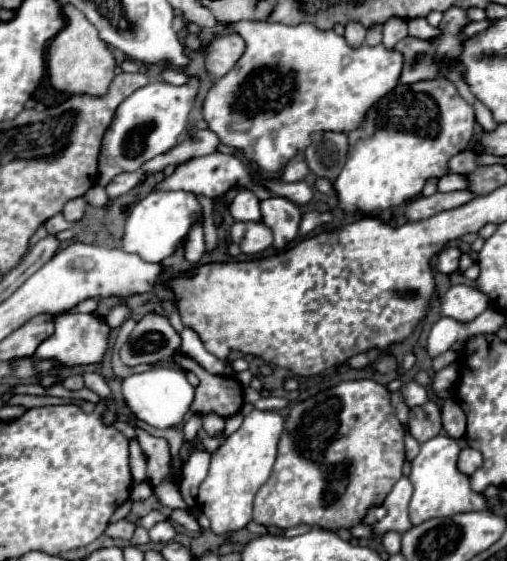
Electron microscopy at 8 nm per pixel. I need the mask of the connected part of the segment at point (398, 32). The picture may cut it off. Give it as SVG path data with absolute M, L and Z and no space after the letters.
M393 16L383 24L383 40L381 42L385 48L393 48L399 40L403 40L407 36L409 36L407 34L407 20Z

